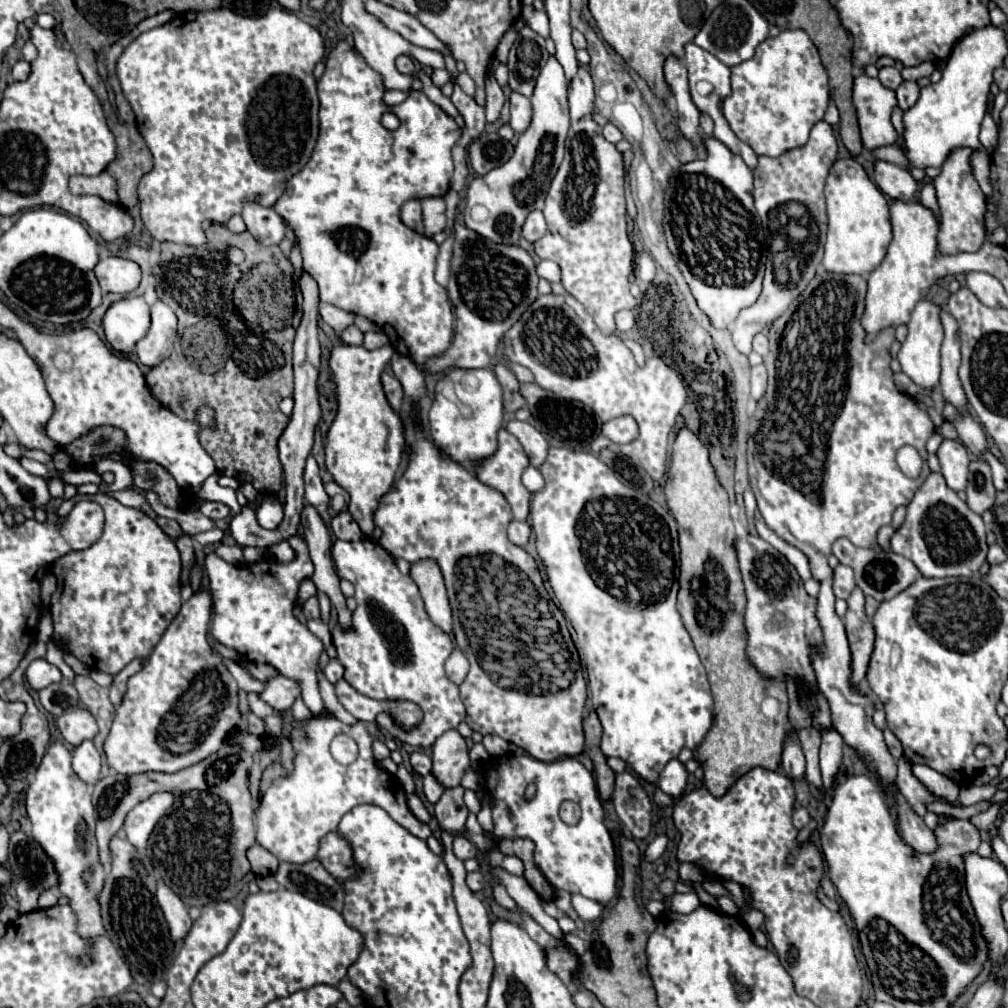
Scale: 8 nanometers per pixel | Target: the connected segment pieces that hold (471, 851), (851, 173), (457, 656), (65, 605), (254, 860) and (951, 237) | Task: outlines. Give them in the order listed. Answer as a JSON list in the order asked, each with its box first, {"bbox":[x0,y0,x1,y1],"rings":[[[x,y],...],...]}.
[{"bbox":[454,836,478,860],"rings":[[[456,836],[456,838],[454,838],[454,854],[456,854],[460,860],[468,860],[468,858],[476,858],[478,848],[476,848],[466,836]]]},{"bbox":[822,158,892,274],"rings":[[[854,158],[836,160],[832,164],[824,196],[828,206],[828,240],[824,246],[822,266],[828,272],[870,274],[882,262],[888,244],[892,242],[892,222],[886,196]]]},{"bbox":[446,648,468,684],"rings":[[[454,648],[452,656],[446,660],[446,676],[454,684],[462,684],[466,674],[468,674],[468,660],[466,660],[466,656],[458,648]]]},{"bbox":[50,494,182,674],"rings":[[[76,494],[72,500],[62,502],[62,506],[58,508],[58,518],[64,520],[74,508],[74,504],[84,498],[90,498],[92,502],[98,502],[102,506],[106,516],[104,532],[102,532],[102,538],[94,542],[90,548],[72,550],[60,556],[52,564],[52,572],[58,578],[58,590],[52,594],[52,606],[50,606],[52,620],[54,620],[54,642],[64,652],[74,654],[86,666],[108,674],[118,674],[128,662],[146,658],[152,652],[152,648],[158,644],[160,636],[166,632],[170,622],[180,612],[182,562],[174,546],[174,540],[166,536],[150,516],[146,516],[142,510],[122,506],[118,500],[110,496]]]},{"bbox":[248,844,278,876],"rings":[[[254,844],[248,850],[248,860],[252,864],[252,872],[256,876],[268,876],[268,874],[276,874],[278,872],[278,860],[276,856],[272,856],[266,848],[262,848],[260,844]]]},{"bbox":[934,148,986,254],"rings":[[[956,148],[948,154],[946,162],[942,164],[942,172],[934,178],[936,196],[940,204],[940,232],[938,232],[938,246],[944,254],[958,254],[964,250],[978,252],[986,242],[986,196],[980,190],[974,174],[970,158],[976,150],[974,148]]]}]

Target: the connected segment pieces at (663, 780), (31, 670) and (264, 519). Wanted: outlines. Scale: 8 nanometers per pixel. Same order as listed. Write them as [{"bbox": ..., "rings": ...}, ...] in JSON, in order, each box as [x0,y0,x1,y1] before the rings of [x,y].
[{"bbox":[658,758,688,798],"rings":[[[674,758],[674,760],[672,760],[670,764],[666,764],[666,768],[660,772],[658,788],[674,798],[679,798],[684,793],[684,776],[686,776],[686,782],[688,782],[688,772],[686,772],[684,764]]]},{"bbox":[26,658,62,690],"rings":[[[40,658],[40,660],[34,660],[28,666],[26,678],[28,678],[28,682],[30,682],[30,686],[34,690],[42,690],[42,688],[46,688],[46,686],[50,686],[54,682],[60,682],[62,680],[62,672],[56,666],[52,666],[52,664],[48,664],[46,660]]]},{"bbox":[256,496,284,530],"rings":[[[266,496],[264,502],[260,504],[260,508],[256,510],[256,518],[258,518],[258,524],[266,530],[276,530],[284,518],[284,512],[282,512],[282,504],[278,498],[274,496]]]}]

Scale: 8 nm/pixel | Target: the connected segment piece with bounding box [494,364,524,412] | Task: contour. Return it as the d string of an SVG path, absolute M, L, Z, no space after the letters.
M498 364L494 368L494 374L504 388L504 410L506 412L520 410L524 406L524 396L520 394L520 382L512 374L512 370L506 364Z

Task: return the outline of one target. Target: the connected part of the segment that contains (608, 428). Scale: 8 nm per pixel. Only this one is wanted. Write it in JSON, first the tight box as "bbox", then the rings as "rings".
{"bbox":[602,416,638,442],"rings":[[[618,416],[604,422],[602,434],[612,442],[634,442],[638,436],[638,424],[632,416]]]}

